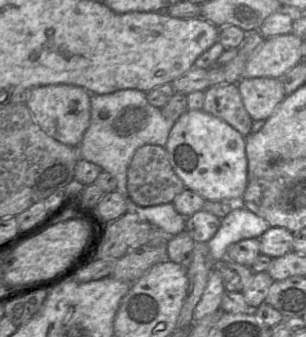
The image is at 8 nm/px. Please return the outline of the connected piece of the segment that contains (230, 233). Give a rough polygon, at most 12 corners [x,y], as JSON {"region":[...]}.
{"region":[[235,204],[207,242],[214,262],[232,245],[259,239],[271,226]]}

